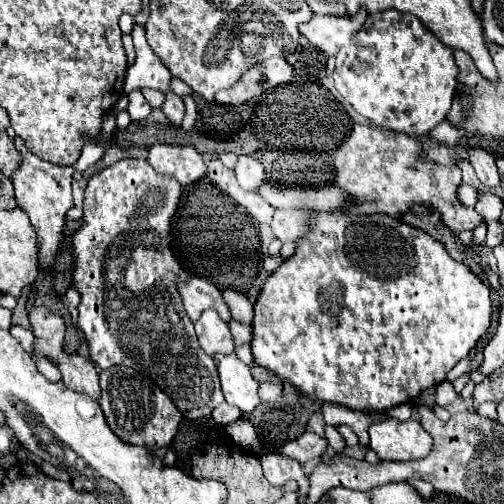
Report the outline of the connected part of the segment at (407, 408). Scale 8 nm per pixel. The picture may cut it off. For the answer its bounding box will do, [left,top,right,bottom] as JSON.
[387,403,412,421]

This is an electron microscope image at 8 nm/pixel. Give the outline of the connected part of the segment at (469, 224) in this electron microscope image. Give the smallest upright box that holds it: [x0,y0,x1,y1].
[333,124,483,232]

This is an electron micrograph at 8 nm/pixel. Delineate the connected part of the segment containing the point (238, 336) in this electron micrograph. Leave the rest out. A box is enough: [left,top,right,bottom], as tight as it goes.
[229,320,253,346]

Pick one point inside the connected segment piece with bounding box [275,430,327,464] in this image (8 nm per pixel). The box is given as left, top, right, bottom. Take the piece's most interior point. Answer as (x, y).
(308, 446)

